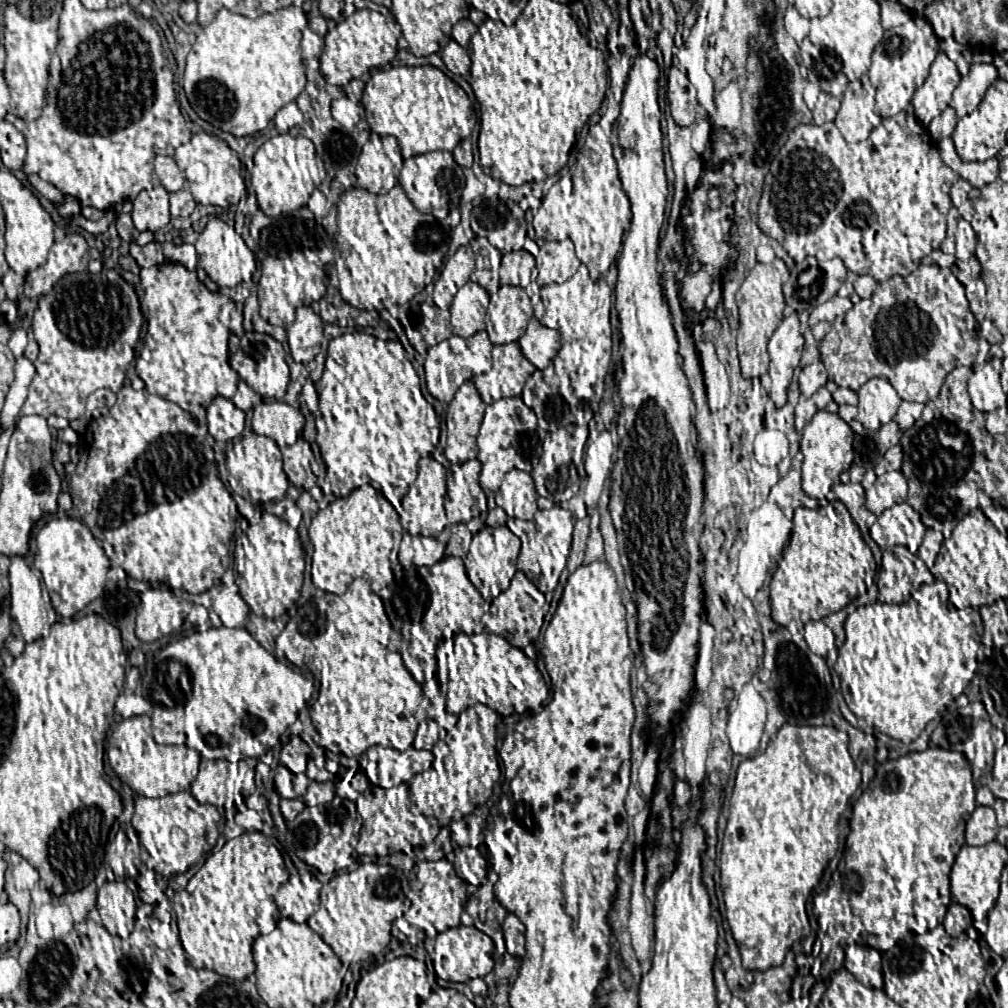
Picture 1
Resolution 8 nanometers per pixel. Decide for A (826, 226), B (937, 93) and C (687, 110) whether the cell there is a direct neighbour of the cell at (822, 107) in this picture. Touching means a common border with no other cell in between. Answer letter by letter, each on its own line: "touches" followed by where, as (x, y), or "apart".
A: touches (822, 124)
B: apart
C: apart

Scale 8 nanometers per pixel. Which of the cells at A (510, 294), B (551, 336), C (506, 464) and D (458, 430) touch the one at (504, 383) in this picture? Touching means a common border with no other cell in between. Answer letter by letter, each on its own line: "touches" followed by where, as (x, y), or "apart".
A: touches (506, 343)
B: touches (524, 355)
C: touches (502, 398)
D: touches (478, 392)

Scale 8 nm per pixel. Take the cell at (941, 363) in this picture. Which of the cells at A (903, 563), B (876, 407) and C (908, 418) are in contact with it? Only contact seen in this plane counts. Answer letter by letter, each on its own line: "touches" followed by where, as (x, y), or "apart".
A: apart
B: touches (888, 382)
C: touches (914, 401)

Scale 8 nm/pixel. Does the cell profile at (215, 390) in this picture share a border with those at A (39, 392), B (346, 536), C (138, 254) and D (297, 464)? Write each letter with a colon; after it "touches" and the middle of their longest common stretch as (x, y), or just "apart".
A: touches (140, 309)
B: apart
C: touches (151, 266)
D: apart

